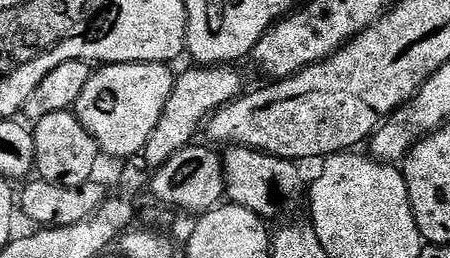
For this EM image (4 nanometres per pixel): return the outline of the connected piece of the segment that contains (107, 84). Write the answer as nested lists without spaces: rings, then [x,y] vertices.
[[[116,62],[99,65],[91,73],[88,84],[84,84],[84,92],[78,97],[76,113],[84,128],[88,128],[97,140],[103,155],[130,160],[142,153],[144,144],[148,144],[148,136],[152,136],[152,128],[160,124],[160,112],[164,112],[164,104],[168,104],[168,96],[174,87],[176,74],[170,70],[173,69],[164,62]]]

